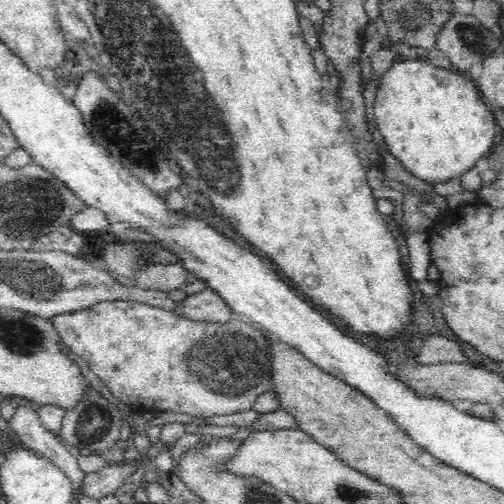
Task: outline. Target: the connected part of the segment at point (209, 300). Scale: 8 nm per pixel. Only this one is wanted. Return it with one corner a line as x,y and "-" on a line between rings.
206,287
180,302
178,315
207,323
225,323
232,316
232,309
216,291

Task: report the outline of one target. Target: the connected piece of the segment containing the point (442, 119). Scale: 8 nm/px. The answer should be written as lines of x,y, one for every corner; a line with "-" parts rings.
396,56
379,81
374,101
375,121
388,145
386,151
400,161
406,171
426,183
445,183
460,178
474,168
482,156
490,155
496,135
499,134
493,109
486,107
487,103
478,92
476,81
467,73
461,73
453,67
434,67
422,57
405,60

